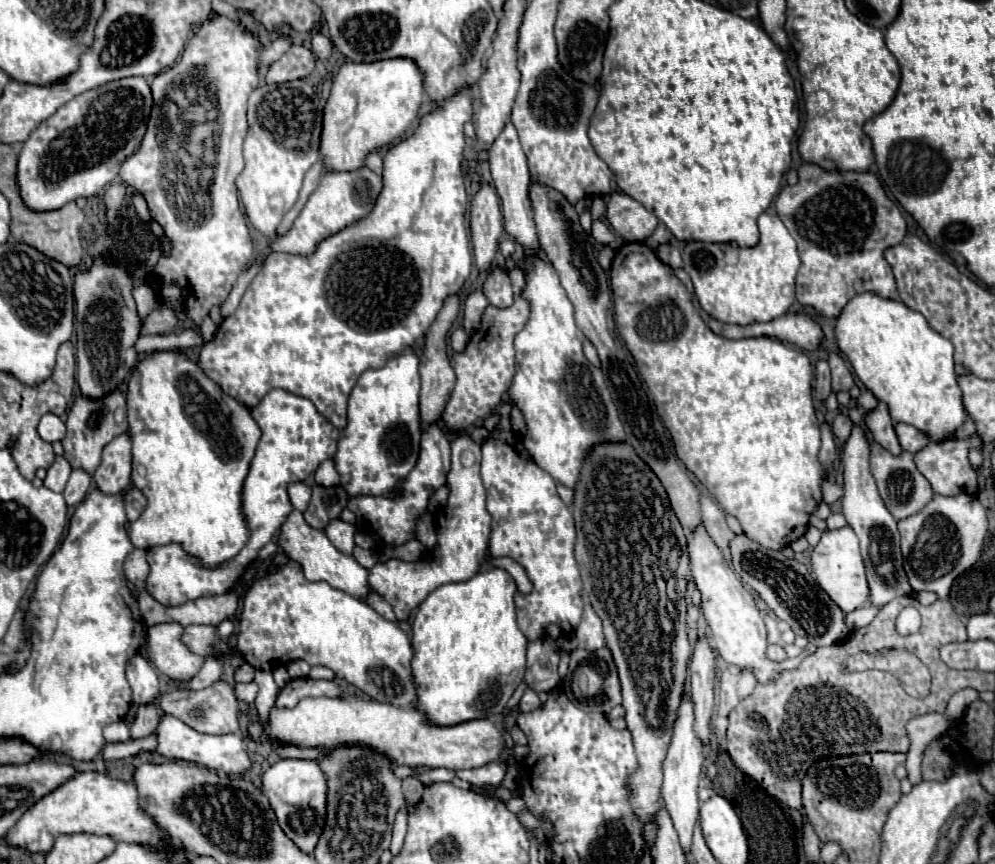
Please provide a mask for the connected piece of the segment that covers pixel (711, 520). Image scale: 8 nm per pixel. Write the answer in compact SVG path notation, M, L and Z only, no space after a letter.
M711 496L701 498L701 512L703 512L703 524L705 524L707 534L721 550L725 550L729 546L729 540L733 538L733 532L725 524L721 510L717 508L717 502Z

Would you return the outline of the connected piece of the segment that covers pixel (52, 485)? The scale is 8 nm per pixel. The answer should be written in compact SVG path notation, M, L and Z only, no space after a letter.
M57 456L55 464L47 470L47 478L43 480L43 484L53 490L53 492L63 492L67 478L71 476L71 466L63 456Z

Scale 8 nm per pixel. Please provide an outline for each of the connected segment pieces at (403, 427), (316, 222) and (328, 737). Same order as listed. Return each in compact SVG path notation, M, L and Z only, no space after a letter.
M413 346L389 358L385 366L359 376L349 396L347 426L341 430L335 454L335 466L349 496L391 496L397 482L413 470L421 440L419 384L419 356Z
M367 166L353 170L353 172L331 172L325 174L315 188L315 192L309 196L309 202L293 222L291 230L277 238L271 244L271 252L287 252L297 256L311 256L315 252L315 246L339 230L345 230L347 226L363 220L375 206L375 200L379 198L383 188L381 176L371 172Z
M361 696L303 698L293 708L273 706L269 720L251 722L247 732L257 742L269 738L273 744L293 744L297 748L335 750L343 746L367 746L371 750L379 750L379 754L385 754L393 764L409 768L479 768L489 762L497 762L505 746L503 732L489 720L469 720L455 726L437 726L431 724L417 708L405 710Z

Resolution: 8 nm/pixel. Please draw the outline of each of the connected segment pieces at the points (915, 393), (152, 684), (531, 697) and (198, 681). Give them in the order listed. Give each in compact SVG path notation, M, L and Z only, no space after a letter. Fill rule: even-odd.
M869 292L859 294L845 306L841 316L837 318L835 336L839 350L847 356L863 386L871 390L879 402L887 404L889 414L895 422L905 422L909 426L915 426L935 442L945 442L955 438L955 430L959 430L969 416L965 412L963 396L957 384L953 344L941 334L937 334L935 330L931 330L927 320L919 312L909 310L903 302L897 300L885 300Z
M137 652L131 662L127 662L127 680L133 690L135 704L155 702L159 696L159 680L155 668Z
M527 688L525 694L523 694L523 698L521 698L521 702L519 702L519 708L521 708L523 712L531 712L531 710L541 708L541 700L539 700L537 692L533 692L531 688Z
M207 658L205 660L205 666L201 668L201 672L191 680L191 682L171 682L173 686L179 686L179 688L189 688L189 690L201 690L201 688L207 688L215 682L219 682L223 676L223 664L219 658Z

